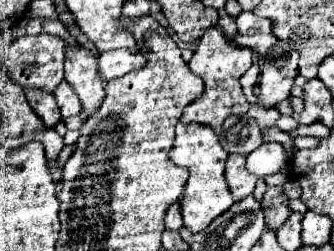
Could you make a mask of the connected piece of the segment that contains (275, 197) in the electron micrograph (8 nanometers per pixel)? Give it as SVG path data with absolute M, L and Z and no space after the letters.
M282 186L266 190L262 198L262 208L266 216L266 226L272 230L278 230L292 214L292 210L288 208L288 196L282 192Z

